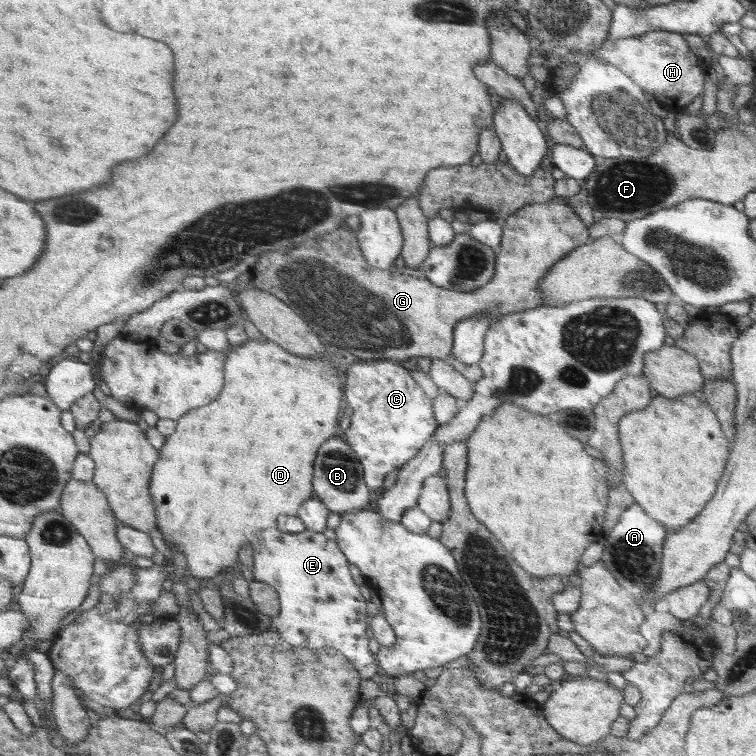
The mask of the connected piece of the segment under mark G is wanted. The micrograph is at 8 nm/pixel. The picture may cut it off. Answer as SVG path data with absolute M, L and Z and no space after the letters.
M560 198L545 204L532 204L506 218L501 228L502 236L496 254L496 272L488 284L472 292L456 292L436 286L419 269L406 266L388 269L370 266L359 246L358 235L350 234L348 228L332 230L324 238L314 238L302 242L296 250L272 251L258 258L258 263L250 270L250 283L255 288L268 291L276 298L284 300L292 310L297 311L321 340L340 346L358 356L362 361L390 360L405 362L412 357L428 357L446 360L454 348L455 327L465 319L480 316L496 316L498 319L508 314L535 309L542 306L539 282L569 253L586 245L590 235L584 222Z

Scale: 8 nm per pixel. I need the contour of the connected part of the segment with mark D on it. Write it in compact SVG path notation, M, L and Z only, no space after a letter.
M248 340L246 344L236 345L234 350L230 350L227 356L226 367L224 371L223 390L215 401L199 409L191 410L186 416L176 421L176 432L168 437L166 445L161 448L162 456L156 463L155 474L152 480L152 496L156 498L159 511L159 529L163 533L168 546L176 546L178 552L184 552L186 558L186 575L191 583L196 587L197 582L202 578L212 578L222 574L224 568L237 564L238 552L246 540L246 522L260 522L266 524L266 527L276 526L278 516L296 515L302 508L303 502L312 498L315 490L312 490L314 474L312 474L312 462L316 458L318 448L324 445L324 442L331 440L334 434L338 434L338 414L340 414L340 404L342 404L342 392L340 392L340 382L336 372L332 370L334 363L328 356L312 356L312 358L302 358L302 356L292 354L279 343L272 340Z

